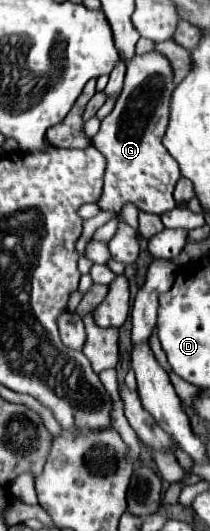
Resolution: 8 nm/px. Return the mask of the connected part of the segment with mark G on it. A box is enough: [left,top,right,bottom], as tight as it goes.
[93,52,181,214]

